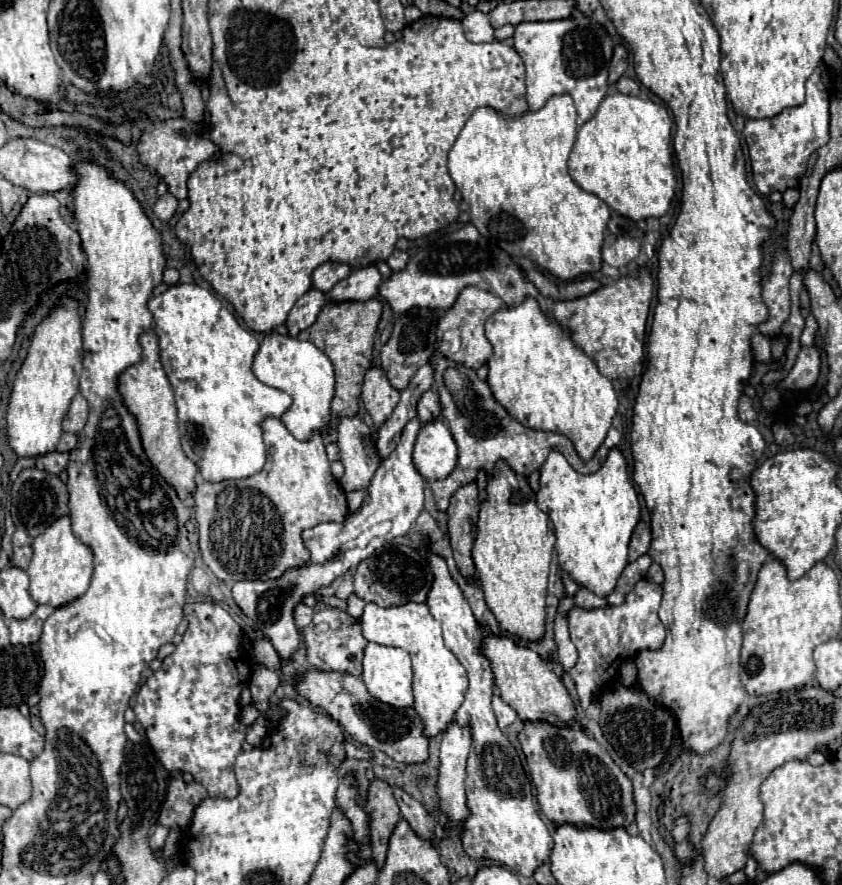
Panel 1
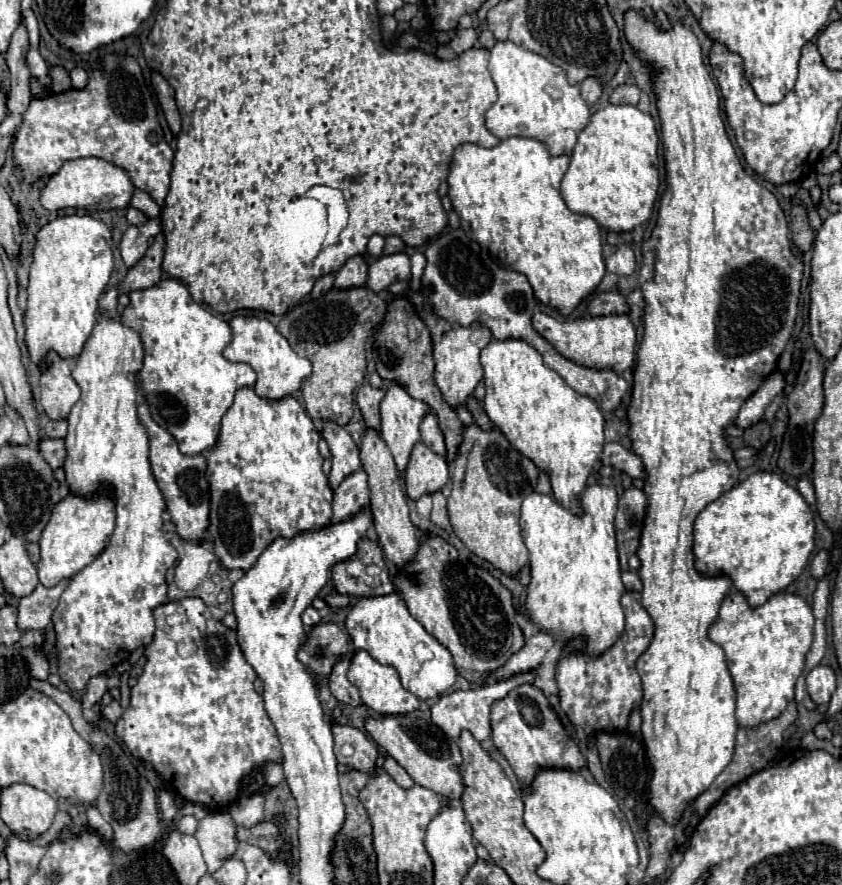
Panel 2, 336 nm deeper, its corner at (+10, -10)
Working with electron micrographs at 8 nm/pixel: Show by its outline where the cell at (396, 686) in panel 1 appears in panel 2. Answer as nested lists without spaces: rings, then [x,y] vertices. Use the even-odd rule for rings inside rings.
[[[357,651],[353,655],[347,677],[359,689],[363,705],[373,709],[375,713],[381,713],[381,715],[407,715],[407,713],[413,713],[419,707],[419,699],[413,693],[409,693],[401,687],[399,673],[395,671],[395,667],[377,663],[367,651]]]

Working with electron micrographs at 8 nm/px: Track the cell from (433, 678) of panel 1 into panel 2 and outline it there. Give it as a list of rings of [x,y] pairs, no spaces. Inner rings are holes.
[[[399,593],[359,599],[347,613],[345,627],[355,649],[365,649],[381,665],[395,667],[399,671],[401,685],[421,701],[441,697],[457,679],[451,653],[409,613]]]

